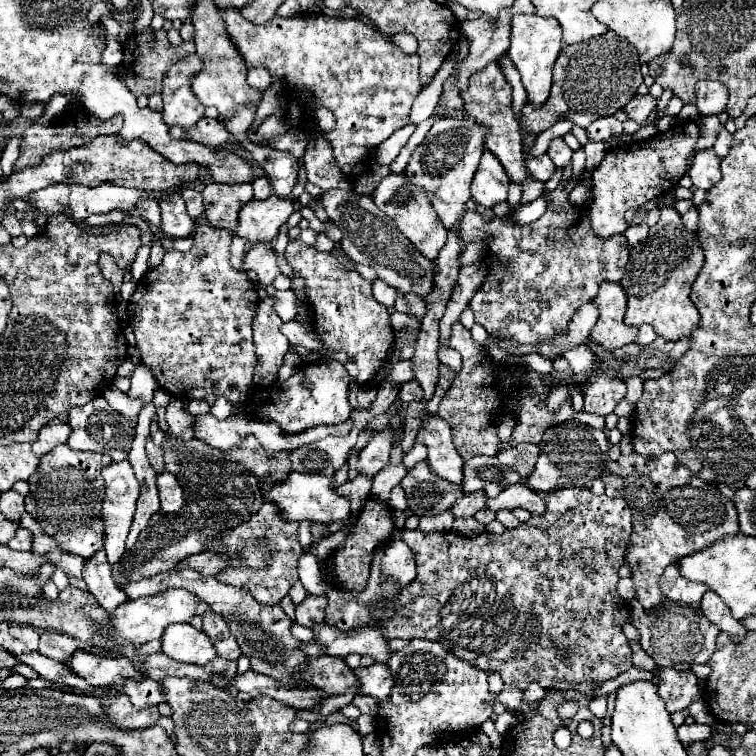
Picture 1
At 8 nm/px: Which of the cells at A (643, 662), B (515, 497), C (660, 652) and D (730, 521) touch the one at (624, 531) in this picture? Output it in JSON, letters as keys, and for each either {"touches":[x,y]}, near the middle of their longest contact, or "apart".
{"A":{"touches":[631,653]},"B":{"touches":[545,506]},"C":{"touches":[628,611]},"D":{"touches":[632,520]}}

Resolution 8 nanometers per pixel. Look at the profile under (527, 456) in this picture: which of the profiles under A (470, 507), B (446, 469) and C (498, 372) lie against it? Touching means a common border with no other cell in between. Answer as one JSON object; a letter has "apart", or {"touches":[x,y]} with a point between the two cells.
{"A":"apart","B":"apart","C":{"touches":[517,445]}}

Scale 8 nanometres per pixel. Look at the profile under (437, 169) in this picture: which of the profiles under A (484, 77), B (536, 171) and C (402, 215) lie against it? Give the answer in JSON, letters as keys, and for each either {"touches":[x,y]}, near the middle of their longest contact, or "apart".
{"A":{"touches":[481,124]},"B":"apart","C":{"touches":[431,202]}}

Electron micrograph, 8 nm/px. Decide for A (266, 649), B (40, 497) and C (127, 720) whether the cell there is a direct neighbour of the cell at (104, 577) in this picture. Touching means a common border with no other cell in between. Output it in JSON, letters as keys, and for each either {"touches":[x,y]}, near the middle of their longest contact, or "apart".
{"A":{"touches":[124,591]},"B":{"touches":[94,553]},"C":"apart"}

